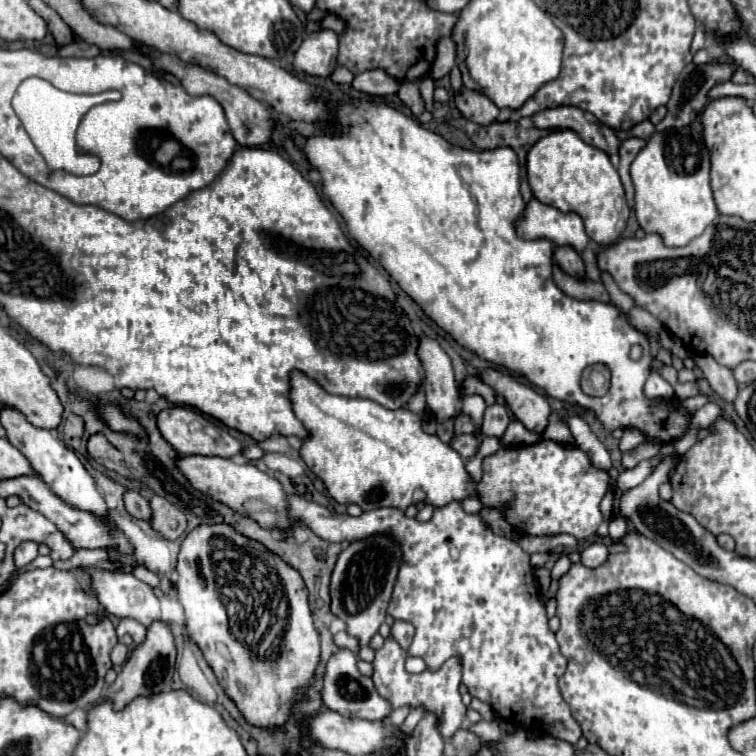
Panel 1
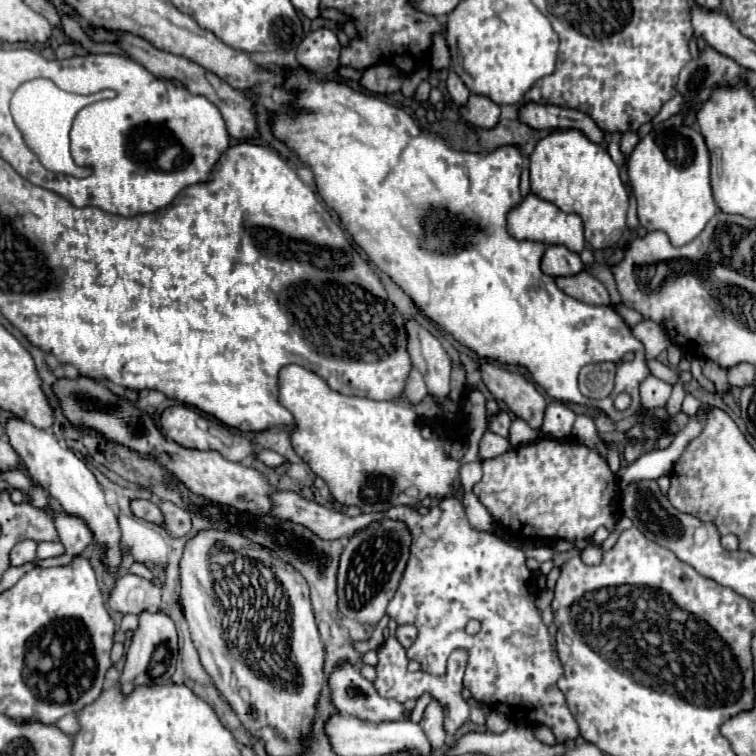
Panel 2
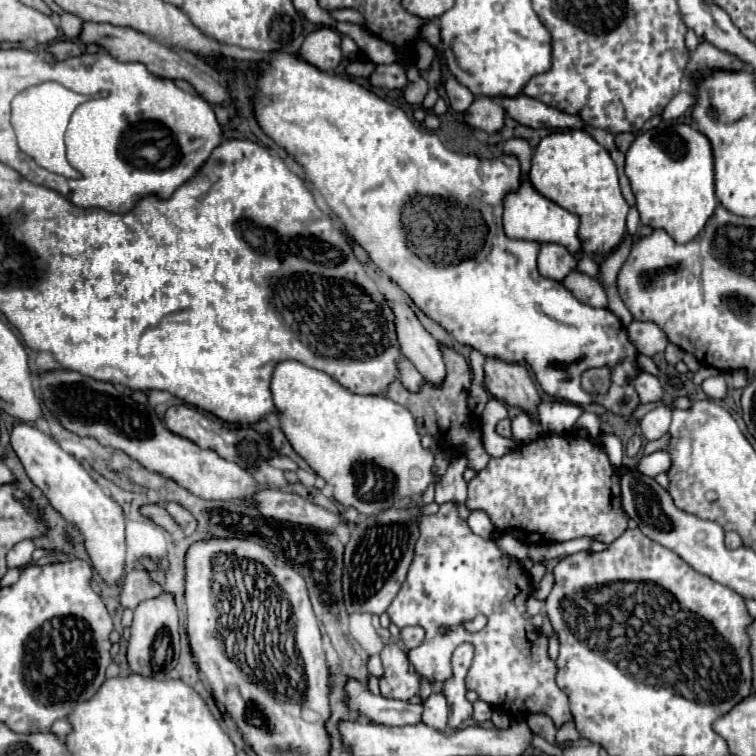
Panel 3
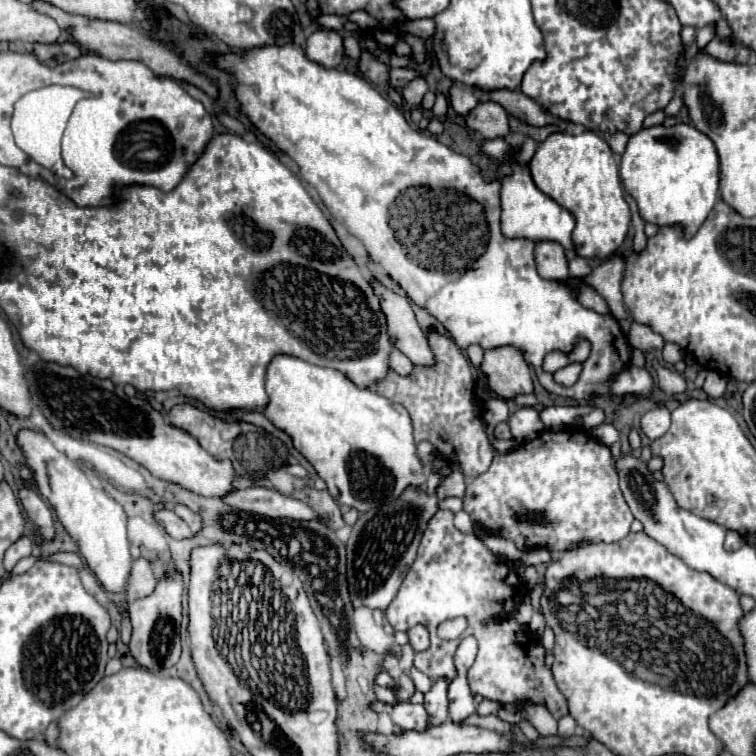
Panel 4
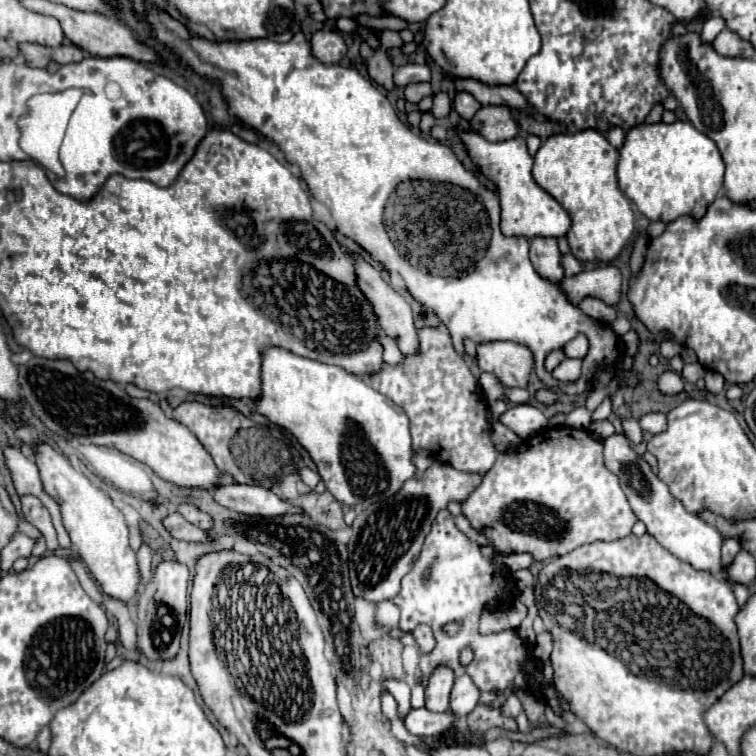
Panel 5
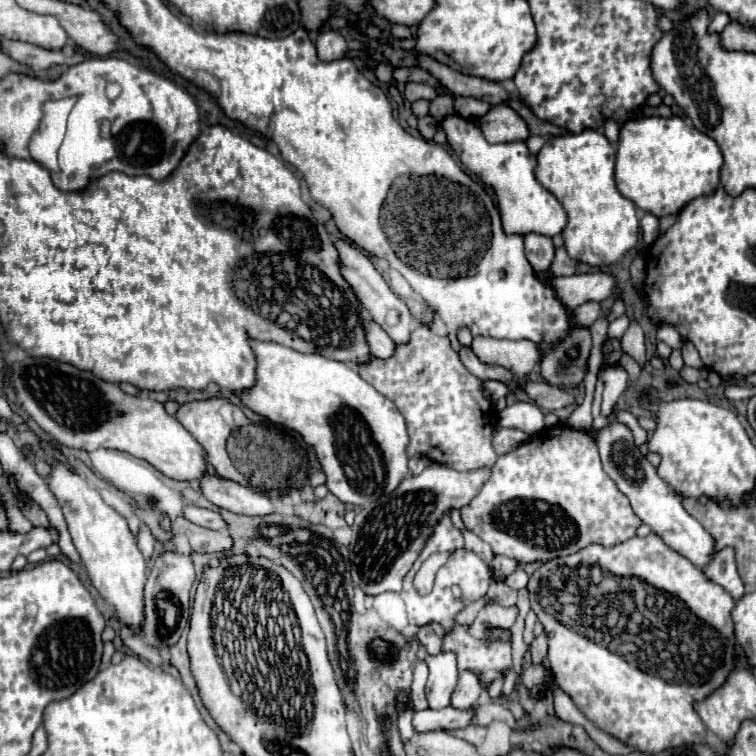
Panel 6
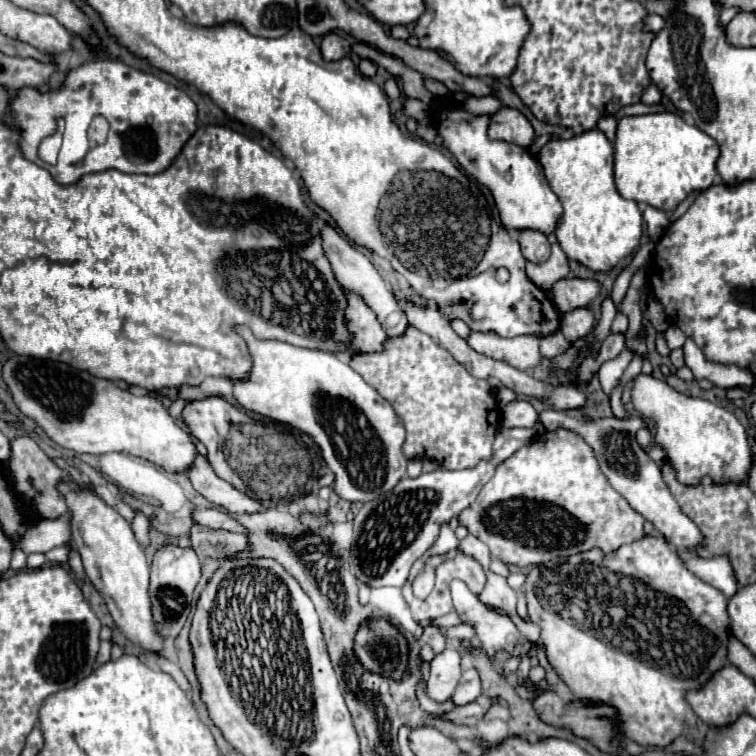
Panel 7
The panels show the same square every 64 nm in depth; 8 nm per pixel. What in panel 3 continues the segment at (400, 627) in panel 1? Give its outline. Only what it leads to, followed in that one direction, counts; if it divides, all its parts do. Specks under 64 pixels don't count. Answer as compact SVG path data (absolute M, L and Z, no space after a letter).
M420 626L402 628L402 644L404 644L408 650L420 646L422 640L424 640L424 628L420 628Z

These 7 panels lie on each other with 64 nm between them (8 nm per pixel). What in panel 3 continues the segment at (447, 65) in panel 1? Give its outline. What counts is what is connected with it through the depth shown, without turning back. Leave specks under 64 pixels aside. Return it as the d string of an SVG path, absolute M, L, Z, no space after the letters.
M430 20L428 24L424 24L424 32L420 32L422 38L426 38L432 46L440 46L440 28L438 22Z

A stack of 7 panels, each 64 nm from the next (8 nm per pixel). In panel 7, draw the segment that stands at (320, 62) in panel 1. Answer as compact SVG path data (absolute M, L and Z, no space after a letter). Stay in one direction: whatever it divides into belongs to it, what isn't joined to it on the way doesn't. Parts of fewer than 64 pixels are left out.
M330 32L330 34L324 36L324 40L320 44L320 50L322 50L324 60L328 60L328 62L330 60L340 60L340 58L350 54L350 42L346 38Z

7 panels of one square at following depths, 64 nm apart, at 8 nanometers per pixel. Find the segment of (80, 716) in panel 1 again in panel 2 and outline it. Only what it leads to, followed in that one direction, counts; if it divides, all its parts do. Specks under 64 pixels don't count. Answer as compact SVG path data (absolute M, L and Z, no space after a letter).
M68 714L68 716L60 718L60 720L56 722L56 726L58 726L64 734L74 736L74 734L78 732L78 720L76 720L76 714Z

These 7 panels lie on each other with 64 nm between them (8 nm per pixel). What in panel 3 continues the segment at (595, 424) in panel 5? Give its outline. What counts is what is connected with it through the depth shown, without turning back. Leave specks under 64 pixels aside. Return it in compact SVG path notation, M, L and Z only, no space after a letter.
M601 433L599 437L612 466L616 469L621 468L623 458L623 445L621 440L615 434L608 433Z

